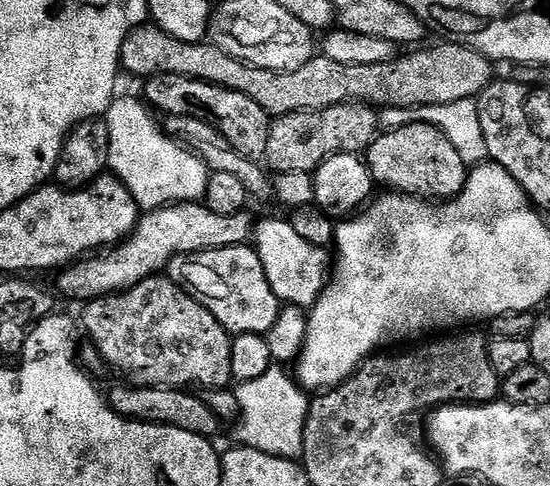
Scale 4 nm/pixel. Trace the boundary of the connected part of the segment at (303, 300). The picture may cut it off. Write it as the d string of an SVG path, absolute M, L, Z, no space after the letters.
M284 216L269 217L266 221L258 220L255 225L255 248L259 259L263 263L263 271L267 271L267 283L271 283L271 291L285 305L299 305L302 307L312 307L317 304L321 297L321 292L331 280L331 257L325 249L315 247L307 243L307 239L302 239L295 232L295 227Z

